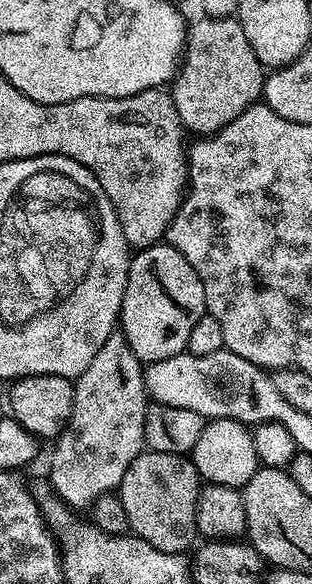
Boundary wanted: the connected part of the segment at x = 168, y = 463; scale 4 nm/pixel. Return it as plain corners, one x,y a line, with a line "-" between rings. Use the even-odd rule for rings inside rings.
144,450
129,462
129,470
125,470
125,478
121,478
117,495
121,506
125,506
128,529
134,535
162,552
183,554
187,547
190,549
196,543
195,511
200,487
200,474
186,455

